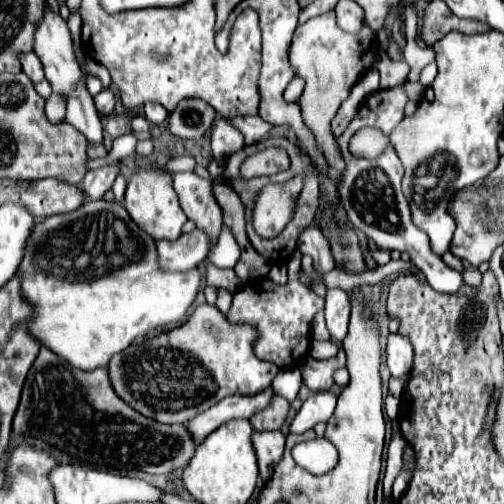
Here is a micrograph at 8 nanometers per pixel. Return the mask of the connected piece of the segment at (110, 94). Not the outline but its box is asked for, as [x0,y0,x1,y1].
[94,89,116,115]

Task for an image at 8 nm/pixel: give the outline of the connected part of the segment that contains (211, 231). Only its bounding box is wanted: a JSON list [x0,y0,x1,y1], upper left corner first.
[174,173,222,249]

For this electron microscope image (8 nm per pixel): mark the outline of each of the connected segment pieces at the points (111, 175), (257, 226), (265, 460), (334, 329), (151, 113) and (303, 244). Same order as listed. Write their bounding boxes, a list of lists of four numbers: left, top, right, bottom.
[[80,163,120,201],[254,175,302,239],[252,431,284,481],[326,289,350,347],[144,103,168,123],[298,227,336,275]]

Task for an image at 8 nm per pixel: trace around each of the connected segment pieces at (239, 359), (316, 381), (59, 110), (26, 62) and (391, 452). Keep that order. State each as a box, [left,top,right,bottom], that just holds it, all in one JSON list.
[[108,303,278,423],[298,349,346,391],[46,93,66,123],[20,51,44,83],[384,435,406,501]]

